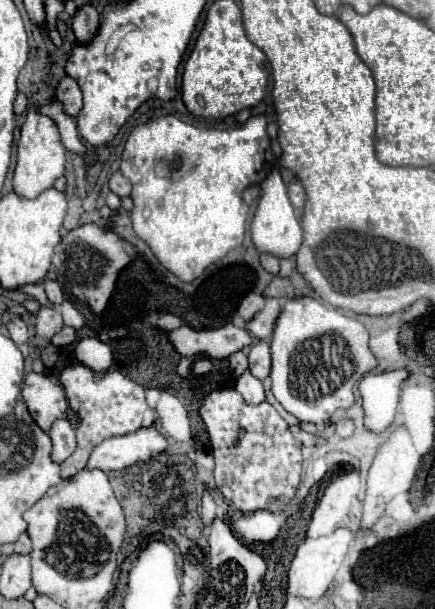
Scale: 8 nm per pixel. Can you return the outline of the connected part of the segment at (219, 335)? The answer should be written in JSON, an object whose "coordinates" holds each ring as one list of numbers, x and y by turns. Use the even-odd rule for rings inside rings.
{"coordinates":[[233,323,207,331,193,331,191,327,181,325,177,329,167,331,167,337,179,355,205,355,209,359,227,359,253,343,253,337,245,329,235,327]]}

